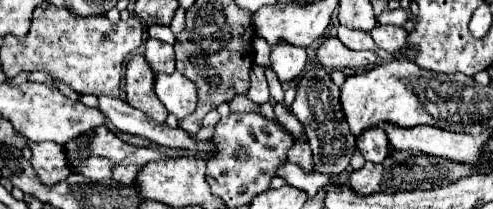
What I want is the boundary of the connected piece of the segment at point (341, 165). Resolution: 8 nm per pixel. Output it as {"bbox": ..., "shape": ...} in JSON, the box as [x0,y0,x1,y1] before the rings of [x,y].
{"bbox":[293,66,355,174],"shape":[[[323,66],[307,70],[307,74],[299,80],[293,114],[299,118],[299,122],[303,122],[307,130],[315,172],[341,174],[349,166],[351,154],[355,150],[355,136],[351,136],[351,130],[347,128],[347,120],[339,104],[339,86],[331,80],[329,72]]]}

